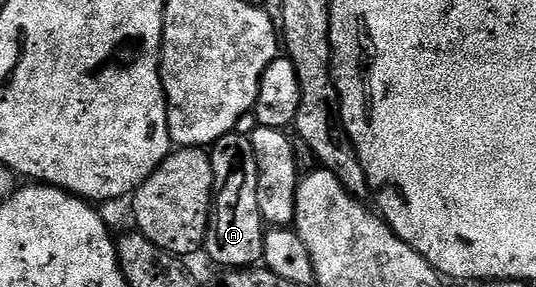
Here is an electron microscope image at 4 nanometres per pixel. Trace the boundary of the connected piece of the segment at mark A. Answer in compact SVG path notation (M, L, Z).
M224 135L219 137L208 148L211 169L213 170L213 210L209 212L209 228L205 234L204 254L209 254L213 263L224 269L252 269L263 260L263 241L267 224L259 213L259 197L257 196L257 162L253 140L247 135Z

